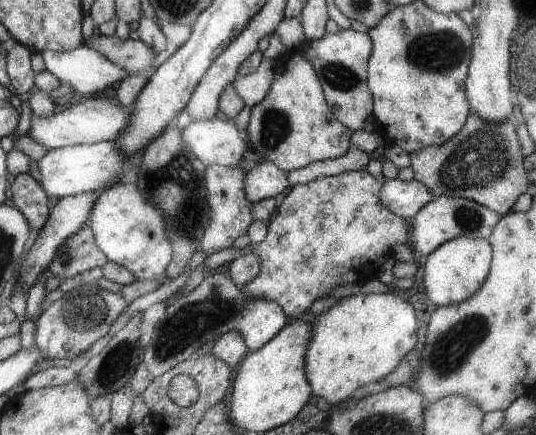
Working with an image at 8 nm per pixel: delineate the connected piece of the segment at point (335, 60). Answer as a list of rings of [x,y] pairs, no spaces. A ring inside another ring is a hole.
[[[339,30],[337,34],[325,32],[319,40],[311,40],[303,48],[303,58],[311,64],[317,82],[325,94],[325,102],[347,130],[363,130],[365,118],[373,116],[373,96],[367,88],[367,62],[371,60],[371,36],[365,32]]]

